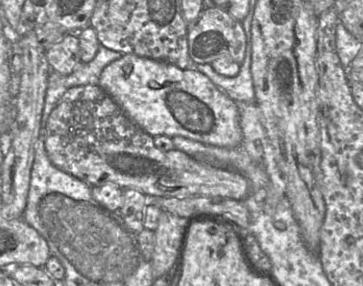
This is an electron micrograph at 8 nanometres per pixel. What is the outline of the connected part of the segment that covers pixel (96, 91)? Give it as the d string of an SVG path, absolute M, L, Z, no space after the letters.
M98 85L69 88L49 114L45 128L44 146L52 164L90 186L113 183L124 190L136 189L145 196L176 198L209 196L238 201L243 201L250 191L250 181L234 169L222 169L201 163L181 150L163 151L157 148L154 137L129 119Z

